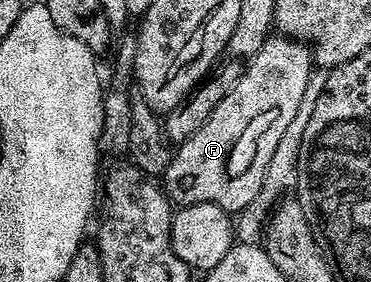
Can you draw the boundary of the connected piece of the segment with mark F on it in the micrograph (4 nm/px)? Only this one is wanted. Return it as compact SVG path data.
M270 35L207 122L176 145L163 173L163 191L170 201L177 206L211 202L227 213L240 214L259 194L271 154L295 118L312 72L315 65L308 44Z

